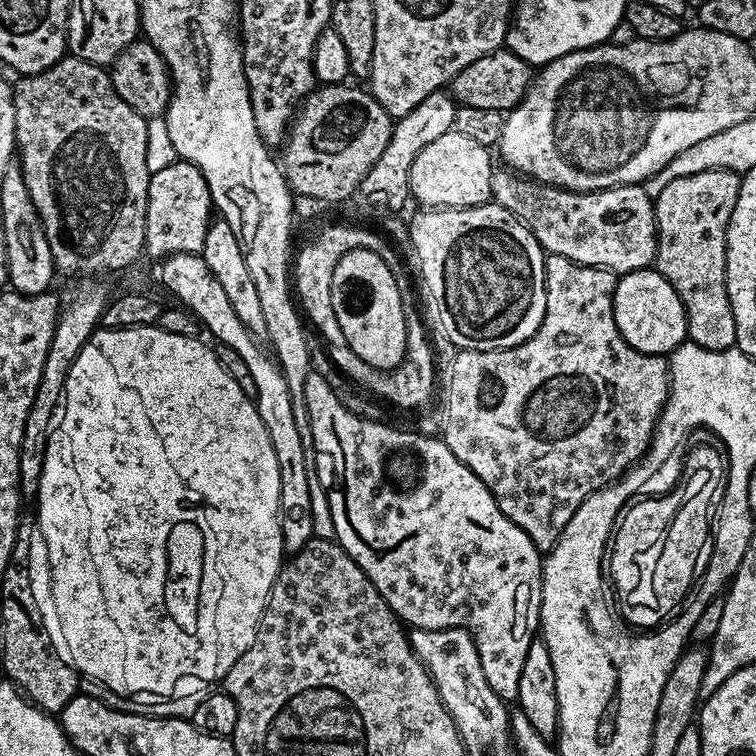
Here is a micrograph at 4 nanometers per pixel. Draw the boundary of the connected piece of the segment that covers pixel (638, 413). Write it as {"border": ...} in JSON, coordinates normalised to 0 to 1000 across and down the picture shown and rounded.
{"border":[[[726,337],[720,345],[720,382],[722,384],[722,415],[717,421],[717,431],[696,452],[679,460],[660,460],[647,466],[604,464],[598,476],[598,493],[593,497],[593,525],[587,529],[587,589],[598,597],[601,606],[611,611],[648,648],[653,664],[659,664],[659,675],[680,690],[698,708],[701,717],[716,733],[724,733],[738,717],[743,701],[749,701],[749,690],[759,685],[759,675],[780,659],[780,653],[804,644],[806,640],[821,634],[825,626],[841,610],[852,604],[862,587],[862,574],[878,546],[878,533],[884,529],[886,499],[884,479],[878,471],[861,471],[853,466],[839,463],[828,447],[817,437],[812,426],[810,390],[815,382],[817,365],[803,354],[787,354],[779,349],[766,349],[754,341]]]}

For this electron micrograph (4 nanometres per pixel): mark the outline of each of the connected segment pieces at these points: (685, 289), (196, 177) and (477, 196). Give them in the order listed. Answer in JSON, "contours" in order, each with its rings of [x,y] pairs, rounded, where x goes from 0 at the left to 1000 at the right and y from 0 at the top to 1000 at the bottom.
{"contours":[[[[940,222],[923,230],[892,235],[865,262],[868,278],[868,343],[866,358],[874,360],[892,378],[905,406],[910,427],[910,450],[934,463],[960,463],[974,459],[974,427],[971,410],[960,384],[960,304],[966,299],[966,283],[971,283],[971,267],[976,267],[980,229],[959,222]]],[[[234,210],[220,225],[209,225],[196,234],[196,276],[193,278],[193,310],[190,321],[194,337],[216,341],[226,339],[229,333],[258,333],[270,332],[270,316],[272,304],[283,290],[283,271],[280,258],[272,246],[272,235],[250,212]]],[[[595,173],[557,198],[542,220],[540,251],[544,263],[567,275],[626,275],[651,265],[652,202],[612,177]]]]}

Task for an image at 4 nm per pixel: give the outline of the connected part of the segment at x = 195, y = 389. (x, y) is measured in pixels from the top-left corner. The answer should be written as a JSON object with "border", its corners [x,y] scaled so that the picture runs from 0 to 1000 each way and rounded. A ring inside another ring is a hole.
{"border":[[[194,429],[187,434],[140,434],[134,433],[123,439],[122,444],[108,458],[108,463],[98,474],[98,479],[90,491],[90,499],[85,507],[85,533],[77,550],[77,560],[70,565],[69,578],[63,581],[61,590],[61,611],[56,616],[56,632],[53,646],[45,657],[48,677],[46,689],[57,689],[58,708],[63,709],[63,725],[69,725],[69,747],[74,751],[74,783],[71,791],[74,800],[79,803],[79,815],[85,825],[82,835],[89,845],[89,852],[95,852],[95,869],[93,877],[102,890],[110,892],[120,899],[135,902],[146,907],[146,913],[163,915],[172,921],[194,918],[212,922],[212,942],[209,948],[222,950],[222,937],[233,937],[233,926],[254,926],[254,937],[267,929],[275,921],[272,903],[286,899],[295,901],[296,893],[325,865],[331,849],[336,849],[339,831],[344,827],[344,819],[349,811],[349,803],[354,799],[354,787],[362,775],[366,759],[378,741],[376,718],[373,717],[373,696],[370,694],[370,634],[368,632],[368,601],[362,601],[362,589],[357,585],[357,574],[352,574],[352,563],[347,563],[347,553],[339,541],[335,525],[325,522],[320,511],[310,505],[310,500],[288,479],[284,464],[265,451],[259,444],[242,444],[241,442],[225,442],[210,431]]]}

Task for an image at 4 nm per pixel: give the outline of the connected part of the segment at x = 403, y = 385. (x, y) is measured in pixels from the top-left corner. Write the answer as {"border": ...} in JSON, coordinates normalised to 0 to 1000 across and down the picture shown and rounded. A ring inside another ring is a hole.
{"border":[[[562,433],[557,437],[556,455],[545,455],[545,434],[537,434],[537,458],[537,468],[525,487],[489,484],[489,479],[479,479],[479,474],[474,474],[474,468],[468,468],[468,463],[463,463],[454,452],[440,454],[437,470],[446,489],[455,493],[472,513],[485,519],[488,524],[509,536],[520,534],[524,540],[556,540],[570,526],[571,512],[577,508],[577,481],[571,478],[567,435]]]}

